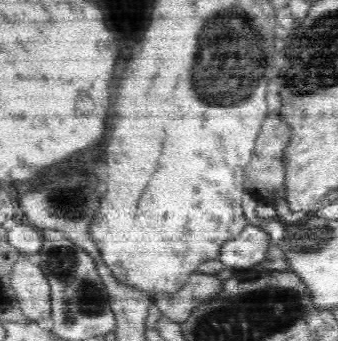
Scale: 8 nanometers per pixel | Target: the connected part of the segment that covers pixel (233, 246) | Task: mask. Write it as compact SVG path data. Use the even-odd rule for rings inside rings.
M249 224L239 236L223 245L218 259L225 268L253 268L259 262L269 259L269 245L271 242L267 233Z

